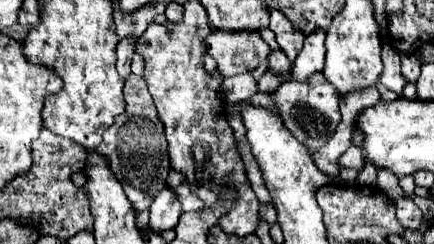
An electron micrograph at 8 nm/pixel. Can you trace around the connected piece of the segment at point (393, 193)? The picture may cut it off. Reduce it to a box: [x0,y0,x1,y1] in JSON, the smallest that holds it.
[376,170,408,200]

